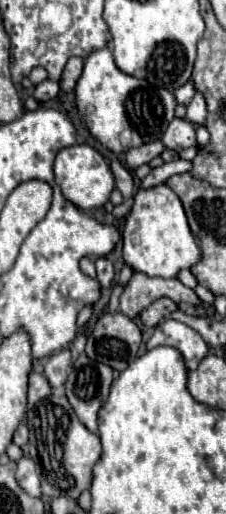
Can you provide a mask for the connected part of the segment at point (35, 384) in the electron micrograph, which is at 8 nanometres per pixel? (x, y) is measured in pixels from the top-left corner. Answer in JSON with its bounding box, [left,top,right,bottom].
[29,372,51,406]

